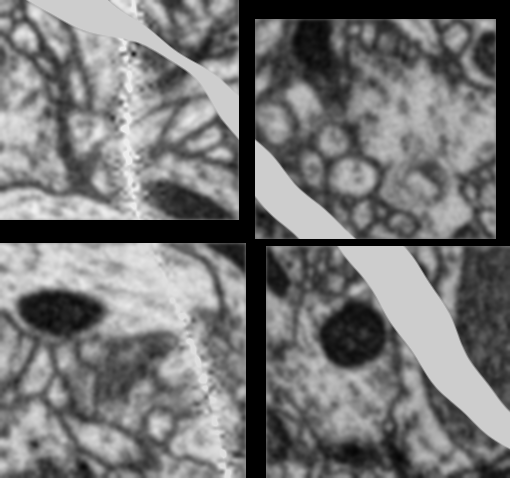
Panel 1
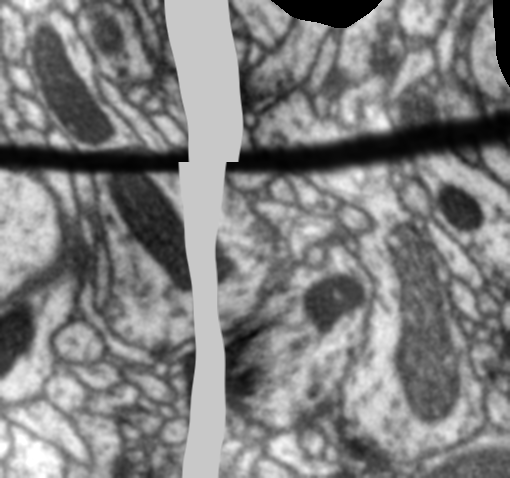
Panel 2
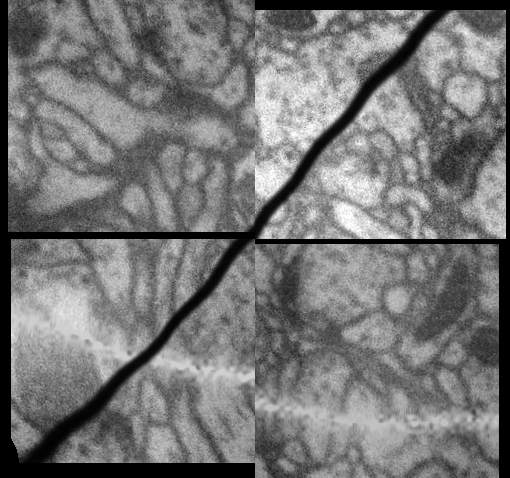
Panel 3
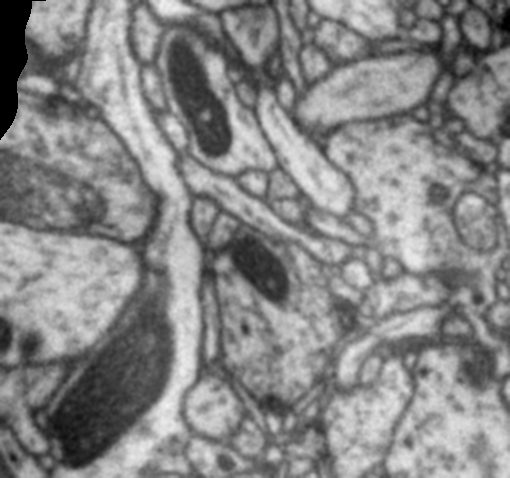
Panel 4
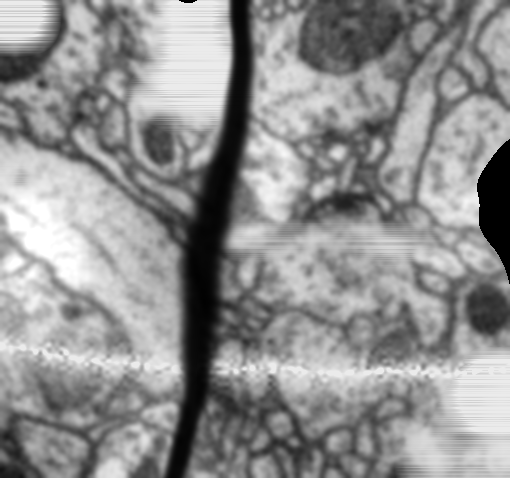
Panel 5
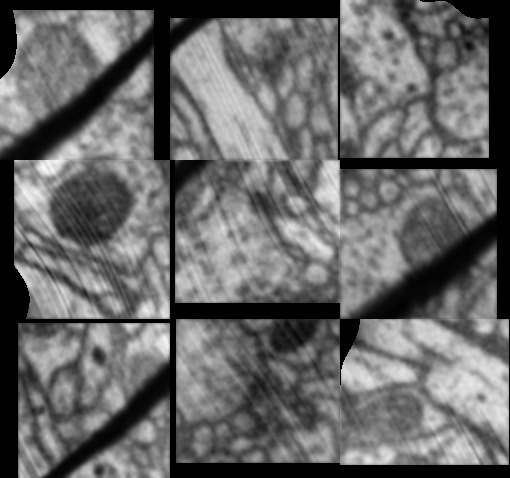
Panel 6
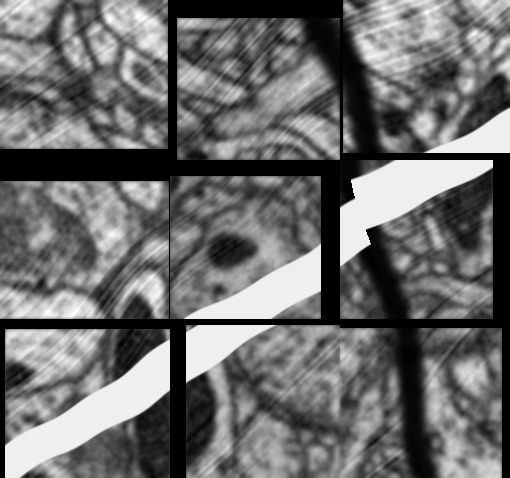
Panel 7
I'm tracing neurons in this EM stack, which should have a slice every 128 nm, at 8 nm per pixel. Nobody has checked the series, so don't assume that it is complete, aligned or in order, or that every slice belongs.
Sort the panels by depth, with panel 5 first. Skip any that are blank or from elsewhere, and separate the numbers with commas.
5, 6, 3, 7, 4, 2, 1

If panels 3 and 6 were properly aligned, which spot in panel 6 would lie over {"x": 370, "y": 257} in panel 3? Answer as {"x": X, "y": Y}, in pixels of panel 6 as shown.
{"x": 258, "y": 234}

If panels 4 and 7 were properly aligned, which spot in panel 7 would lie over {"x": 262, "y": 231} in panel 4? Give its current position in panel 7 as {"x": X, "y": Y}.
{"x": 239, "y": 208}

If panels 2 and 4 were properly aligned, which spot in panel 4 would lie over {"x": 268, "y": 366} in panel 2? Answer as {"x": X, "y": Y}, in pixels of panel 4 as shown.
{"x": 330, "y": 435}

